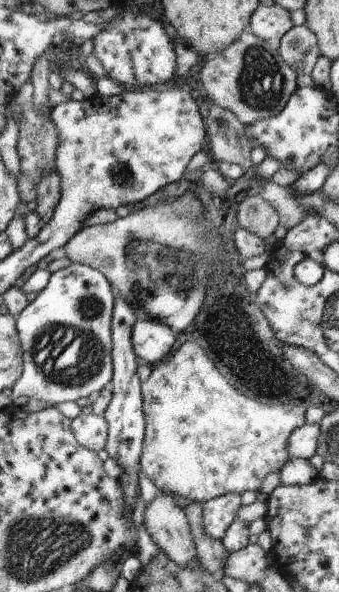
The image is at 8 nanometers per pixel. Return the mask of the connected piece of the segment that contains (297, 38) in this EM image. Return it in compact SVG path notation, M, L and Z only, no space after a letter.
M307 25L292 27L281 38L279 52L283 59L300 74L309 74L319 56L316 35Z

